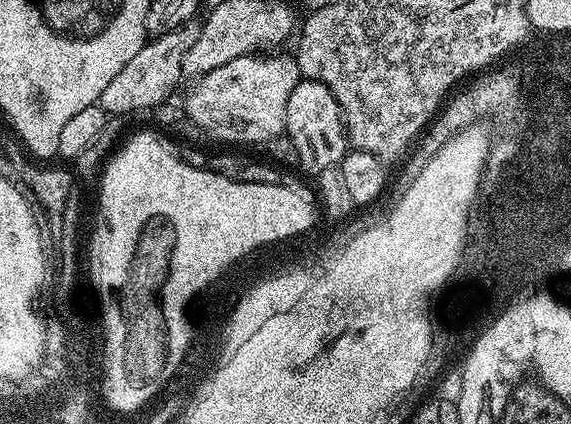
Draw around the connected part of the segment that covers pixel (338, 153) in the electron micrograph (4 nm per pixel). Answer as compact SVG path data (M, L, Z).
M300 78L299 83L289 93L289 105L285 105L286 138L293 141L299 154L299 163L307 171L318 173L330 167L338 167L347 156L347 126L343 124L343 114L329 89L316 79Z

